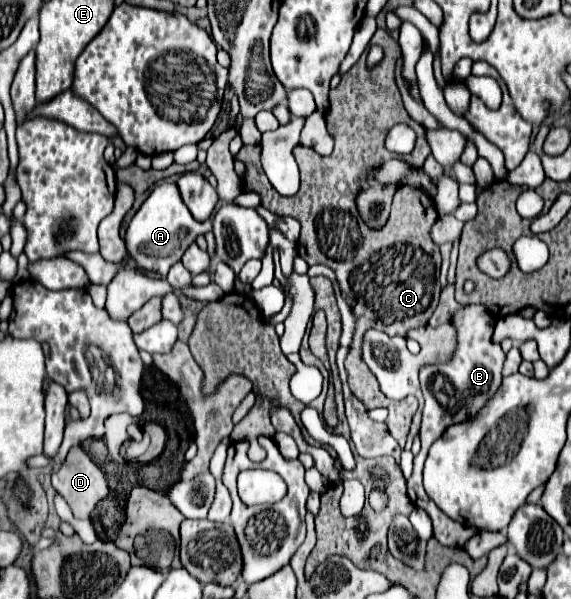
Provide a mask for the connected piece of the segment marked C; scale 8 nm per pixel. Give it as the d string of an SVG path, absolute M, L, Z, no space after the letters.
M376 30L372 42L384 48L384 60L374 70L366 70L368 50L364 50L360 60L342 76L356 78L356 88L350 86L340 92L336 88L330 94L330 104L360 104L360 112L366 112L366 132L352 122L340 122L336 126L336 146L330 156L320 156L312 148L298 144L294 148L294 156L300 166L298 194L292 198L282 198L272 184L268 184L268 178L260 166L260 146L242 146L236 154L236 160L246 166L244 190L260 194L266 210L278 216L294 216L302 222L298 254L308 264L326 264L336 272L342 296L358 316L354 340L362 340L370 328L382 328L390 334L404 334L404 328L426 326L440 298L440 282L436 278L440 274L442 258L430 236L430 230L438 218L434 200L420 190L398 190L392 204L392 220L380 232L366 228L356 210L356 196L364 186L368 186L368 174L386 162L384 140L392 126L408 124L416 132L416 146L412 154L404 156L404 162L410 166L420 168L432 152L426 140L426 128L408 116L396 86L394 70L396 60L400 58L398 42L388 34L388 30Z

